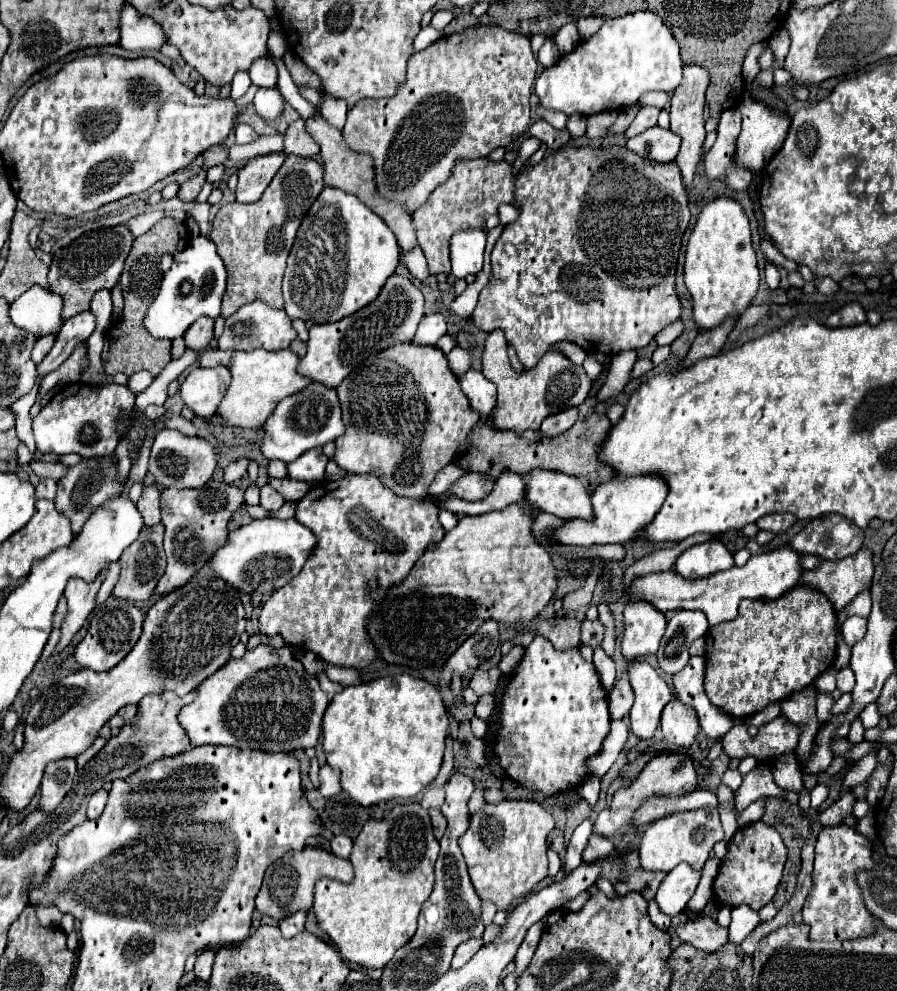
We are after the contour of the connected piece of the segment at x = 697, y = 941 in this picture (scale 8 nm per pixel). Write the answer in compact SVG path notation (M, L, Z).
M697 916L693 920L687 920L677 928L677 936L683 942L705 952L713 952L721 948L725 940L729 940L727 928L717 926L717 922L711 916Z

